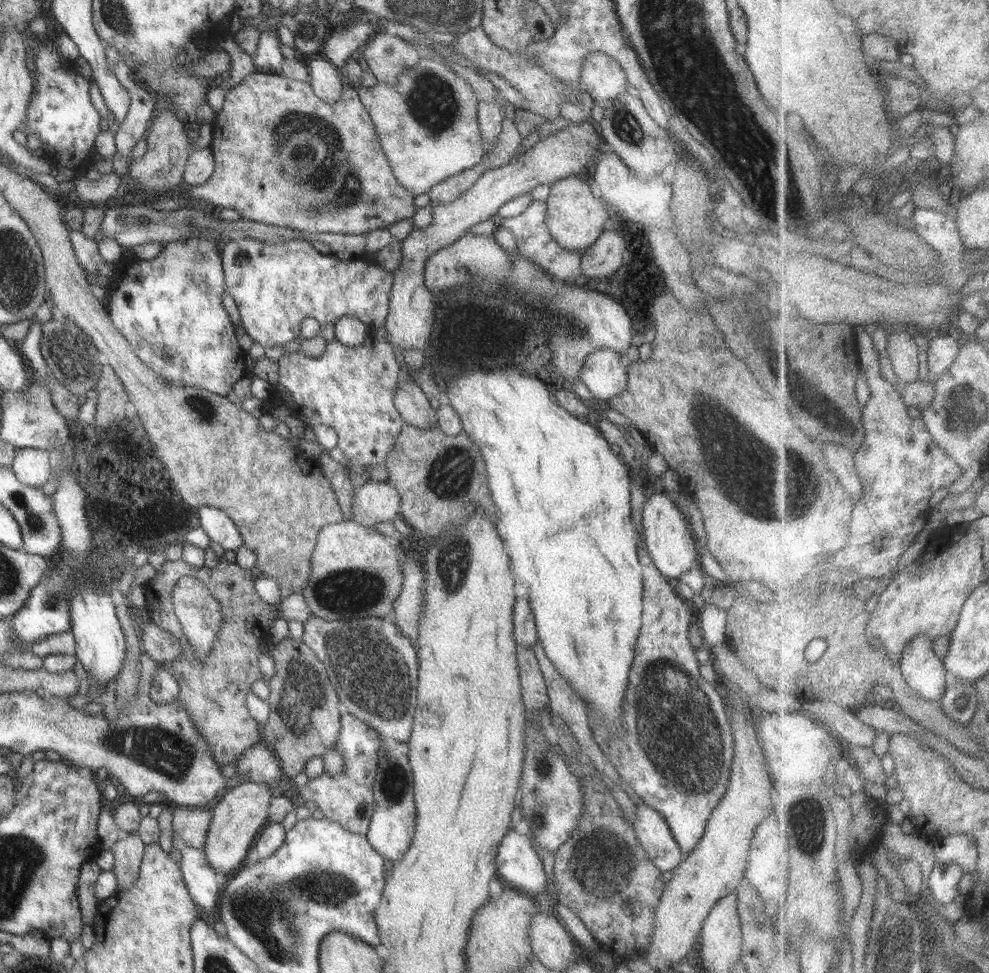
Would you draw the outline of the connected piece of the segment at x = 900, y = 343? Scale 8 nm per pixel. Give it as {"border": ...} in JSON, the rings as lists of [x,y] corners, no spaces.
{"border":[[[915,330],[900,333],[893,331],[889,337],[889,355],[895,371],[907,384],[920,381],[920,346],[916,342]]]}

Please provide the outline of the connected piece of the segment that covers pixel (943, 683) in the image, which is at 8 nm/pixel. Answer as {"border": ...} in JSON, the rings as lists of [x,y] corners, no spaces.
{"border":[[[922,634],[905,648],[903,674],[925,699],[942,701],[949,689],[949,670],[938,656],[934,639]]]}

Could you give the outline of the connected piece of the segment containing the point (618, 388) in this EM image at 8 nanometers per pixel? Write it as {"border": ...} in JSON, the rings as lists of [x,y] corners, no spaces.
{"border":[[[602,348],[590,353],[583,362],[578,379],[586,384],[598,407],[626,390],[627,373],[621,355]]]}

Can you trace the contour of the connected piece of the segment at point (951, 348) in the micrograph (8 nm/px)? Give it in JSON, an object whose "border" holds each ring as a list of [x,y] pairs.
{"border":[[[948,335],[934,339],[929,343],[928,364],[930,374],[937,374],[937,378],[949,372],[952,365],[962,352],[963,346],[956,338]]]}

